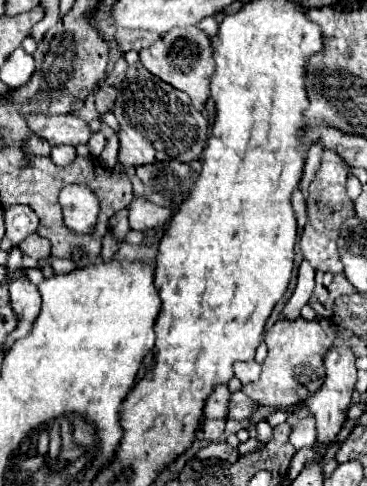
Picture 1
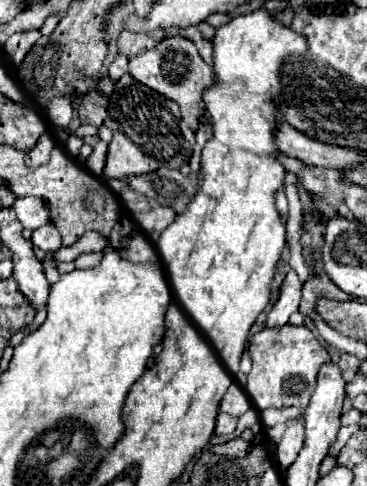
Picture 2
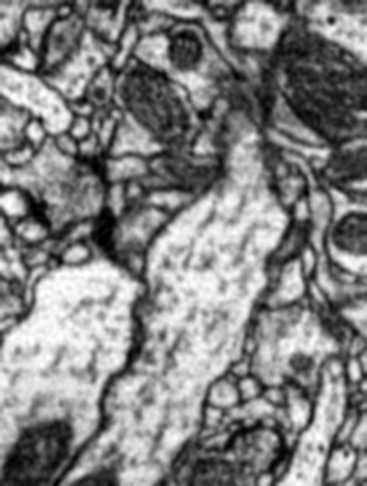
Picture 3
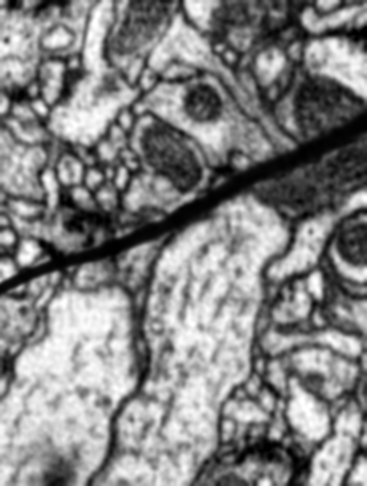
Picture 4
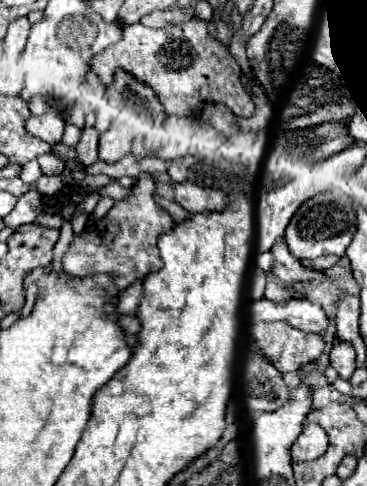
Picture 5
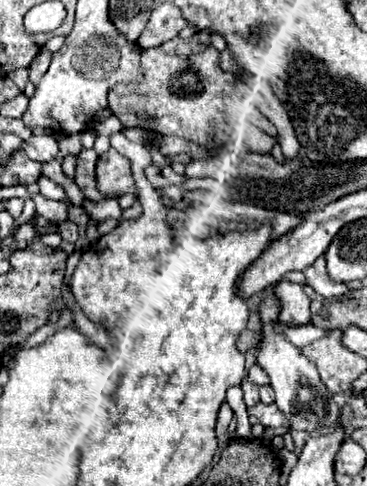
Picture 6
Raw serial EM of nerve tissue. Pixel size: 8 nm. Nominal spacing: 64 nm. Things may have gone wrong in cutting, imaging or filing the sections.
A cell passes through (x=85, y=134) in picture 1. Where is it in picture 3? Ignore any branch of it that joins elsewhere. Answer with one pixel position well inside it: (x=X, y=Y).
(x=27, y=90)

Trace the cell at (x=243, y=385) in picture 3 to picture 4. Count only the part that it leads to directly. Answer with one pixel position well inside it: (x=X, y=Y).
(x=267, y=398)

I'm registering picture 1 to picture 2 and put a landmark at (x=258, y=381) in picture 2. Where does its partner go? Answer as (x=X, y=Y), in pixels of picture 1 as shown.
(x=270, y=373)

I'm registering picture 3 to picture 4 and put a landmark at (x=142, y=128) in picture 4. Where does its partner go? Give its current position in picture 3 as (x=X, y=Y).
(x=127, y=80)

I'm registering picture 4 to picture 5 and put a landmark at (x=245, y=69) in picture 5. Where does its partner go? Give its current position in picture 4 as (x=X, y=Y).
(x=276, y=127)

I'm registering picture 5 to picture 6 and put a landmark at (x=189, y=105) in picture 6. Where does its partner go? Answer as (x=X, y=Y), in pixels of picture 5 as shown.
(x=177, y=80)

